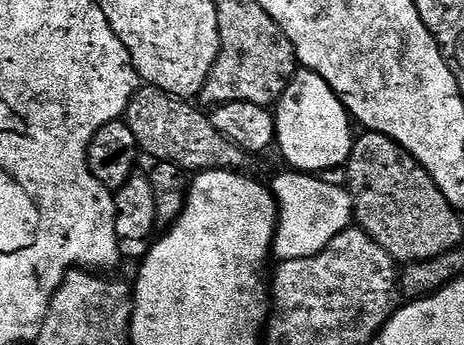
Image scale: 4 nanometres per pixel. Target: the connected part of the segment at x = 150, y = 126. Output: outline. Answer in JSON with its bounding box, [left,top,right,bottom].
[125,87,248,170]

